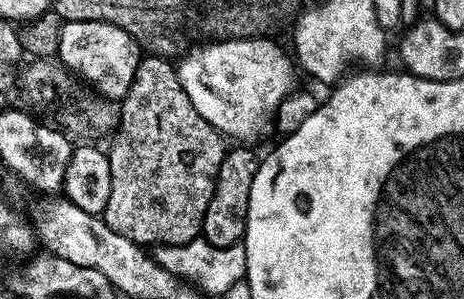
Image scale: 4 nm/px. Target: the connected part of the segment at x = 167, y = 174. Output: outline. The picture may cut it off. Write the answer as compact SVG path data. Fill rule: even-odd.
M145 56L140 59L135 68L135 80L131 80L131 88L125 93L125 97L119 106L119 129L116 131L117 139L110 146L107 146L109 163L111 164L111 192L107 196L107 208L103 215L105 223L115 232L119 232L123 236L132 238L138 244L146 244L145 242L153 242L152 244L160 244L163 246L183 246L186 242L201 234L201 225L203 224L203 216L207 212L207 204L213 195L215 188L215 180L219 172L219 164L223 164L225 159L225 151L227 149L226 139L220 130L216 130L211 124L207 124L203 120L203 116L199 116L199 112L195 112L195 104L191 104L191 100L187 100L187 92L183 92L183 84L179 84L179 76L174 63L165 56Z

